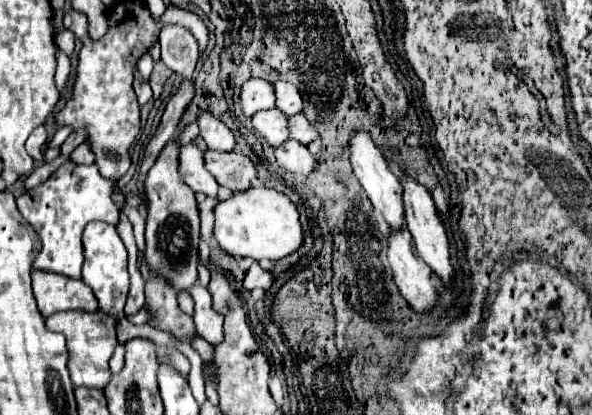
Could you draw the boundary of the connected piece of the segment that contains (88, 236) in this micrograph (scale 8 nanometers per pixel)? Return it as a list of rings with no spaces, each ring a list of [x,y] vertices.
[[[101,221],[89,223],[83,233],[83,249],[85,249],[83,281],[95,293],[101,311],[115,317],[117,321],[123,319],[123,307],[125,307],[127,293],[129,293],[129,273],[127,273],[127,249],[121,237],[117,235],[117,229]]]

